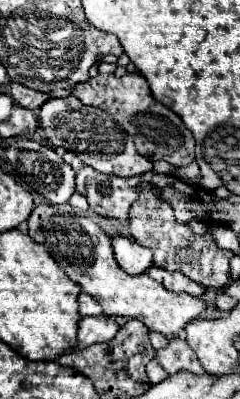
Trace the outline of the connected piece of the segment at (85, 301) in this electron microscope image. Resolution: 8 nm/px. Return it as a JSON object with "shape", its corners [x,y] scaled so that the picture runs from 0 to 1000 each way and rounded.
{"shape":[[[342,734],[342,739],[325,744],[325,759],[333,759],[333,789],[342,789],[342,794],[358,794],[358,789],[417,789],[417,784],[425,784],[417,759],[408,759],[392,744],[358,739],[358,734]]]}

